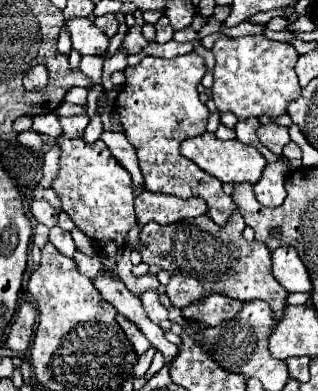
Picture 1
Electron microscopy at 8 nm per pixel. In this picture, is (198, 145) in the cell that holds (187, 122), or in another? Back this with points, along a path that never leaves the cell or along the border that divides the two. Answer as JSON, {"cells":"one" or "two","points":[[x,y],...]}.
{"cells":"two","points":[[206,131],[200,136],[187,138],[181,144],[180,151],[183,156],[193,160],[201,170],[218,178],[222,183]]}

